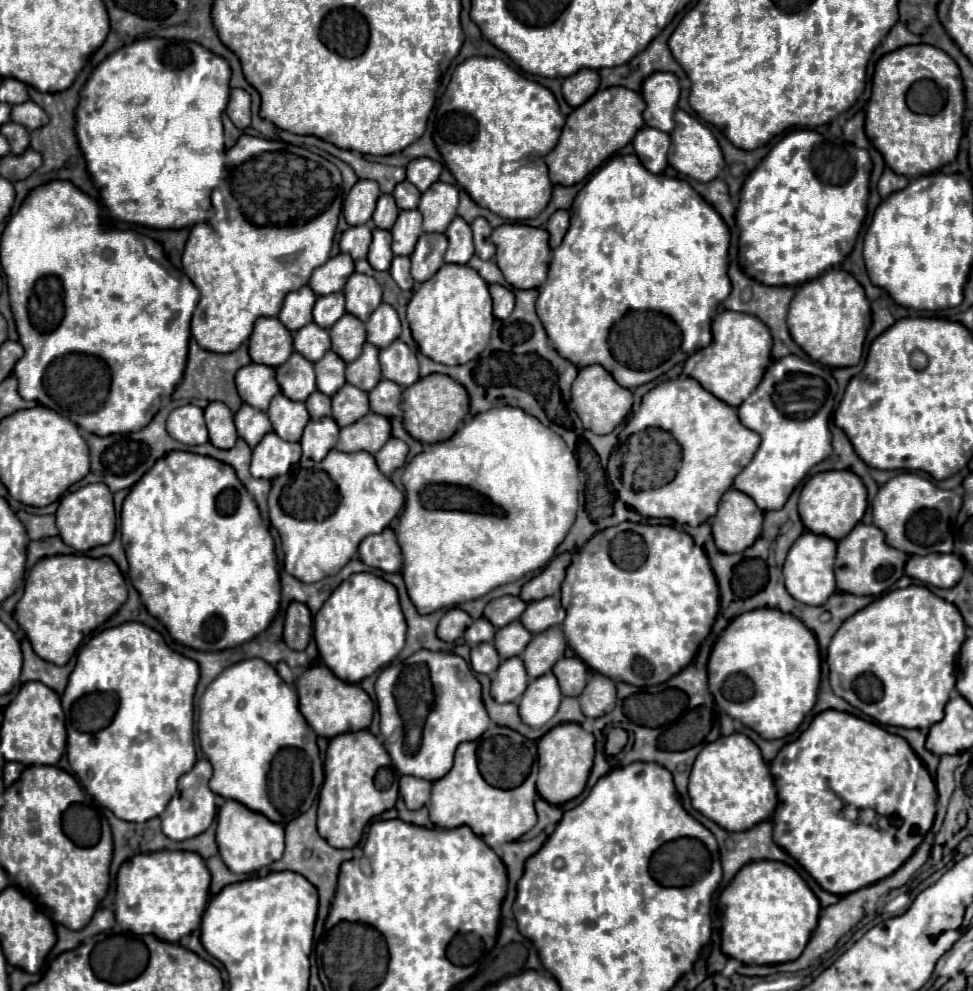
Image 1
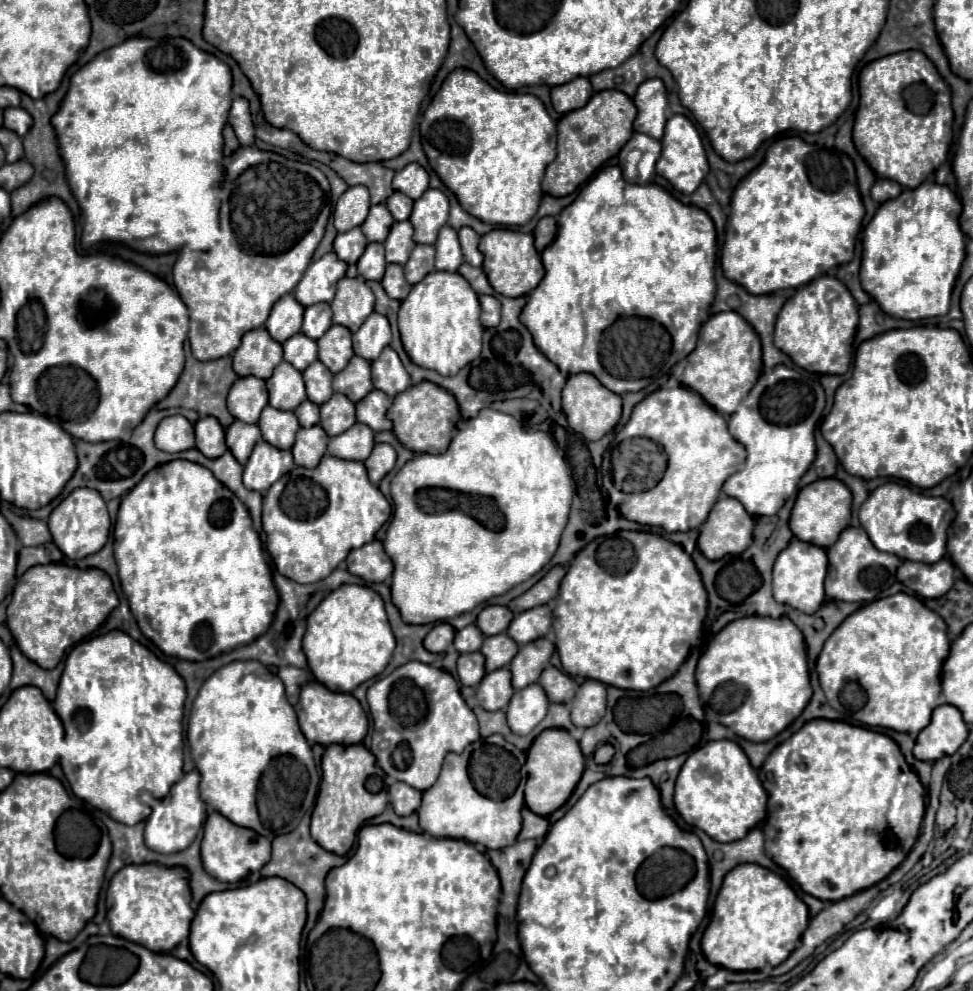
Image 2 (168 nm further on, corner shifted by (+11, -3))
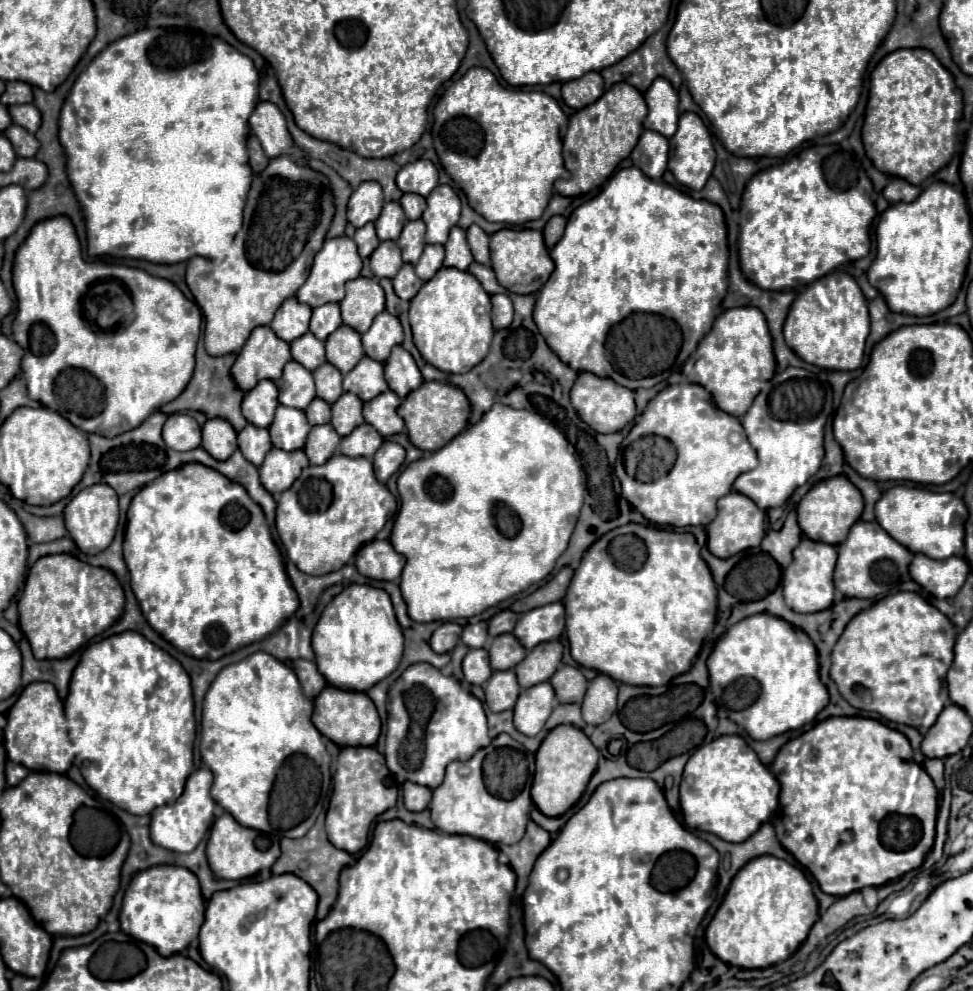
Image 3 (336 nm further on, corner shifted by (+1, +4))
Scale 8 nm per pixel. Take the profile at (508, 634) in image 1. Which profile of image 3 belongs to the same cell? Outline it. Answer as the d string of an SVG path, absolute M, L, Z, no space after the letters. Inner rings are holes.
M501 634L493 638L489 648L493 670L511 670L517 666L517 662L521 662L521 658L525 658L525 654L527 650L513 634Z

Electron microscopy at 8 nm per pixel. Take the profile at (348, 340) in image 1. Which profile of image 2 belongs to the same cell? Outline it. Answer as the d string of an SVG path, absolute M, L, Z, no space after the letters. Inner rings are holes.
M331 325L329 331L317 339L319 345L319 361L331 369L331 373L339 373L347 367L353 357L351 349L351 331L343 325Z

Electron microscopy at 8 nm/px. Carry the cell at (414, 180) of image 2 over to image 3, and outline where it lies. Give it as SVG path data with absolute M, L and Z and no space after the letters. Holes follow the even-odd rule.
M415 160L405 164L397 174L397 186L403 192L427 196L437 186L437 168L431 160Z

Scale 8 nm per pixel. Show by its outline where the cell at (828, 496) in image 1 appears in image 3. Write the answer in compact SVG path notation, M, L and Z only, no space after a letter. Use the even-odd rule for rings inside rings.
M845 474L817 482L803 496L803 500L797 506L799 526L801 526L803 534L807 538L813 538L813 540L825 542L825 544L833 544L833 546L841 544L847 538L849 528L859 520L861 512L863 512L863 496Z

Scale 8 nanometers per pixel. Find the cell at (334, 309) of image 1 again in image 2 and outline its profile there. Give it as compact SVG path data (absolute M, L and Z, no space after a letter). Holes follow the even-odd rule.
M317 303L305 309L303 333L311 339L319 339L331 327L331 307L329 303Z

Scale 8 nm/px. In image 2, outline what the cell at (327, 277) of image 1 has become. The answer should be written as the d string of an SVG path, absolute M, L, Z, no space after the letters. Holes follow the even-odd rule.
M335 251L325 253L319 261L313 261L303 279L299 281L295 289L295 299L303 305L315 305L315 303L331 303L335 297L337 281L345 277L347 263L339 261Z

